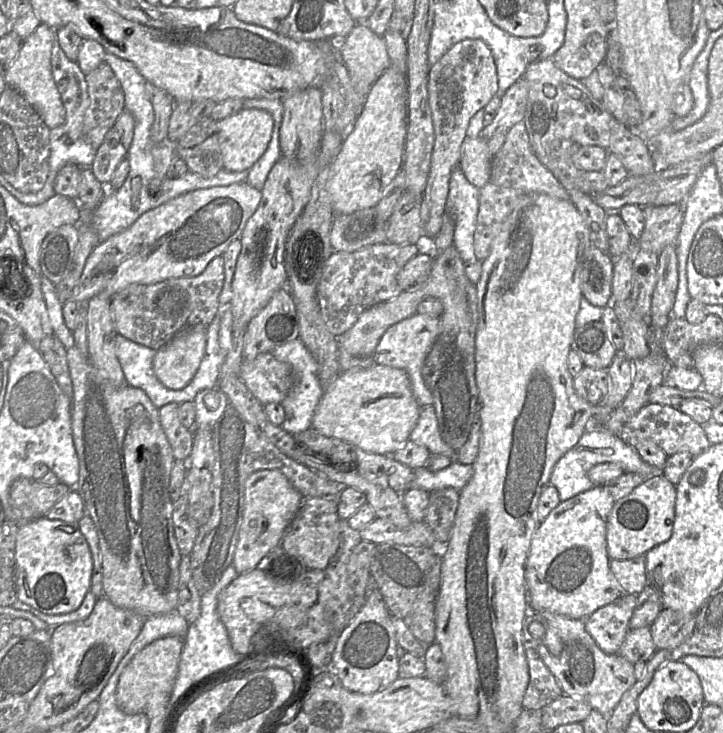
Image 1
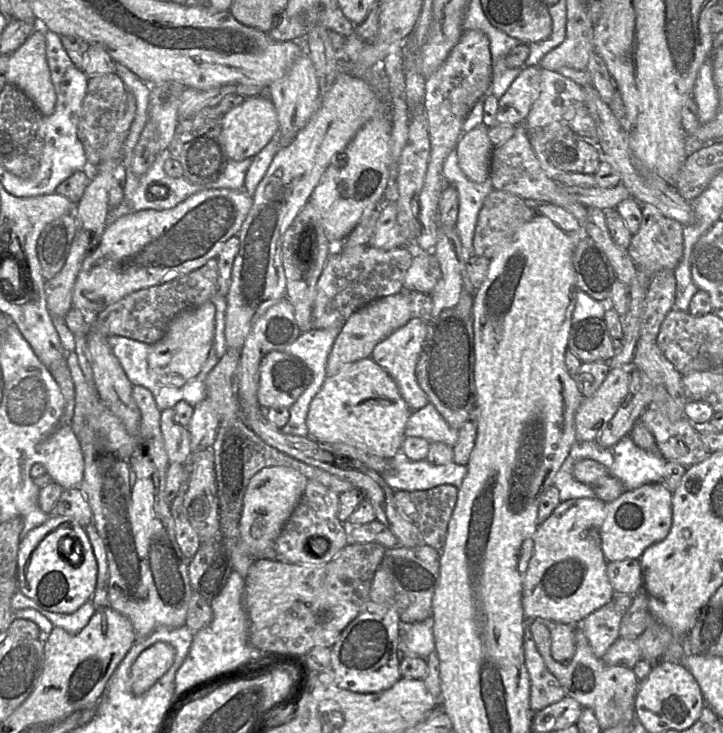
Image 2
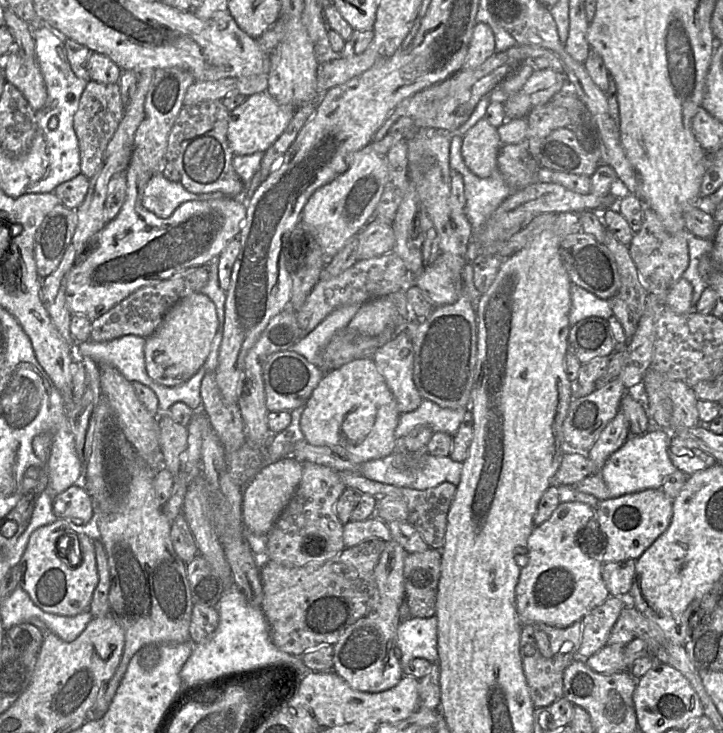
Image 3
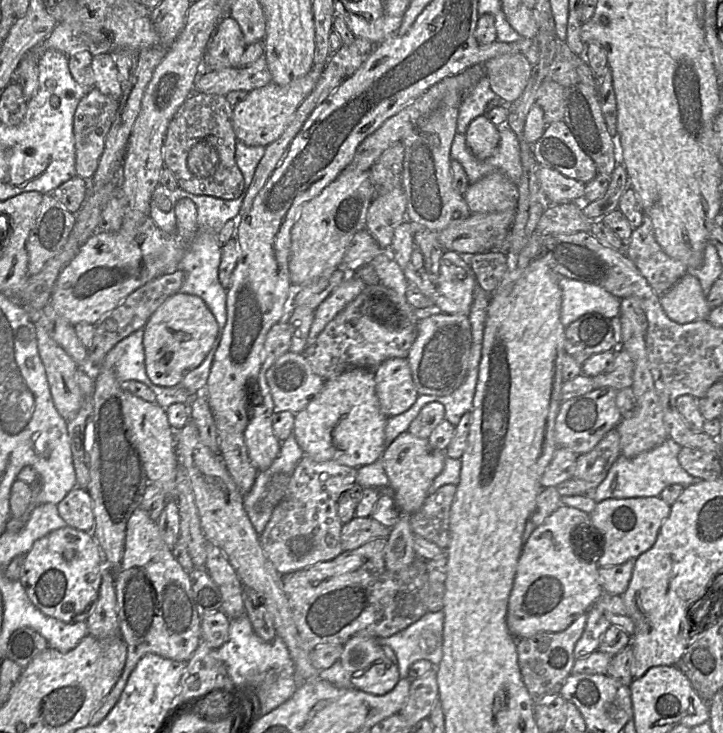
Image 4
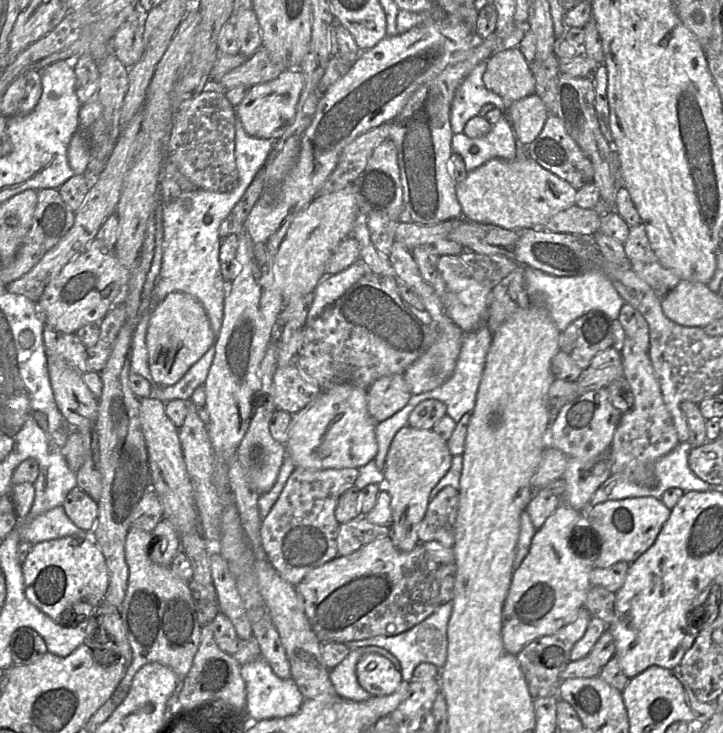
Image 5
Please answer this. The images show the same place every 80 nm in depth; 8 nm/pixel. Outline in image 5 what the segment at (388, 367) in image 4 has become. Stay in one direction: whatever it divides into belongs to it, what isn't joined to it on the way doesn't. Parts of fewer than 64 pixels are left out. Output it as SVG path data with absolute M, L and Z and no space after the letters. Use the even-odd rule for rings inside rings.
M404 374L383 376L367 389L367 407L375 422L382 422L406 406L412 393Z

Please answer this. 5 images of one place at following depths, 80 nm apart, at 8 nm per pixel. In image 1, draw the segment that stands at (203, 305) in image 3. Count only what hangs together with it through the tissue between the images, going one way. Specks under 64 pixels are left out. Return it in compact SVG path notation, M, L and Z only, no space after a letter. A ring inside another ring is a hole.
M196 326L175 336L157 350L153 369L160 382L169 389L186 387L195 376L206 348L206 327Z

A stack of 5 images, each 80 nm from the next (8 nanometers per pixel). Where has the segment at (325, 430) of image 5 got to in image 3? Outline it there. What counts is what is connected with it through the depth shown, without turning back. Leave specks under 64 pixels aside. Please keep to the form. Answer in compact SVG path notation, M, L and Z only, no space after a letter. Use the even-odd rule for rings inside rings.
M361 358L324 374L305 403L300 428L309 444L327 446L360 466L397 450L395 429L400 415L396 400L373 359Z

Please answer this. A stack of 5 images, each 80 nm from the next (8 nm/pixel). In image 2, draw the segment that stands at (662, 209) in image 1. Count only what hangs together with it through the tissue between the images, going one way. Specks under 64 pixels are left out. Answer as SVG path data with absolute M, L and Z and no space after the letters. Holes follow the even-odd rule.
M641 204L642 221L640 228L631 238L627 248L628 254L637 269L652 276L662 270L674 270L683 255L683 225L662 214L650 204Z

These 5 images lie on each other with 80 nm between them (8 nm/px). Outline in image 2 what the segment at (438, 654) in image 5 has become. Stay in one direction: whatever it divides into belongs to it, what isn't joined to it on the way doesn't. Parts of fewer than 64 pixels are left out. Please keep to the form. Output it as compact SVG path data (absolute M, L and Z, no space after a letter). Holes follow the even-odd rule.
M432 617L421 622L400 621L400 649L404 656L427 658L435 651Z

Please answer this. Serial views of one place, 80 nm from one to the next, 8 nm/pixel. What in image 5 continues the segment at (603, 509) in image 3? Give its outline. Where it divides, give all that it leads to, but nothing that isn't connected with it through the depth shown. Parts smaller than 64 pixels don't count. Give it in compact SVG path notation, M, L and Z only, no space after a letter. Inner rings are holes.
M653 497L610 500L587 509L583 514L585 524L595 532L595 538L585 559L599 568L609 568L618 562L631 564L653 545L670 513L661 499Z

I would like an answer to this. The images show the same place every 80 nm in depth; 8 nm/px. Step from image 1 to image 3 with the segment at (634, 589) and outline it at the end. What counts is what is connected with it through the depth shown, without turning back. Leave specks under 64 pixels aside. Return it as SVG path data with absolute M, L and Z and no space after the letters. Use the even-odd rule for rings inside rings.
M636 560L607 562L602 565L602 578L610 596L628 597L635 575Z

